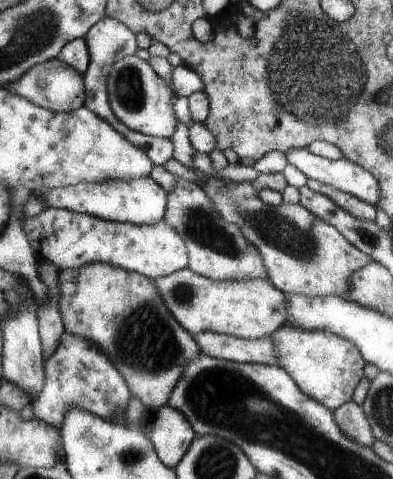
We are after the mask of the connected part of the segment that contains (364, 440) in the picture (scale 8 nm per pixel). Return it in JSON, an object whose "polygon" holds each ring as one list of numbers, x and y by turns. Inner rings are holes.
{"polygon":[[353,400,348,401,340,409,334,408,333,414,338,426,350,439,356,440,363,447,371,447,374,444,376,438,360,405]]}

